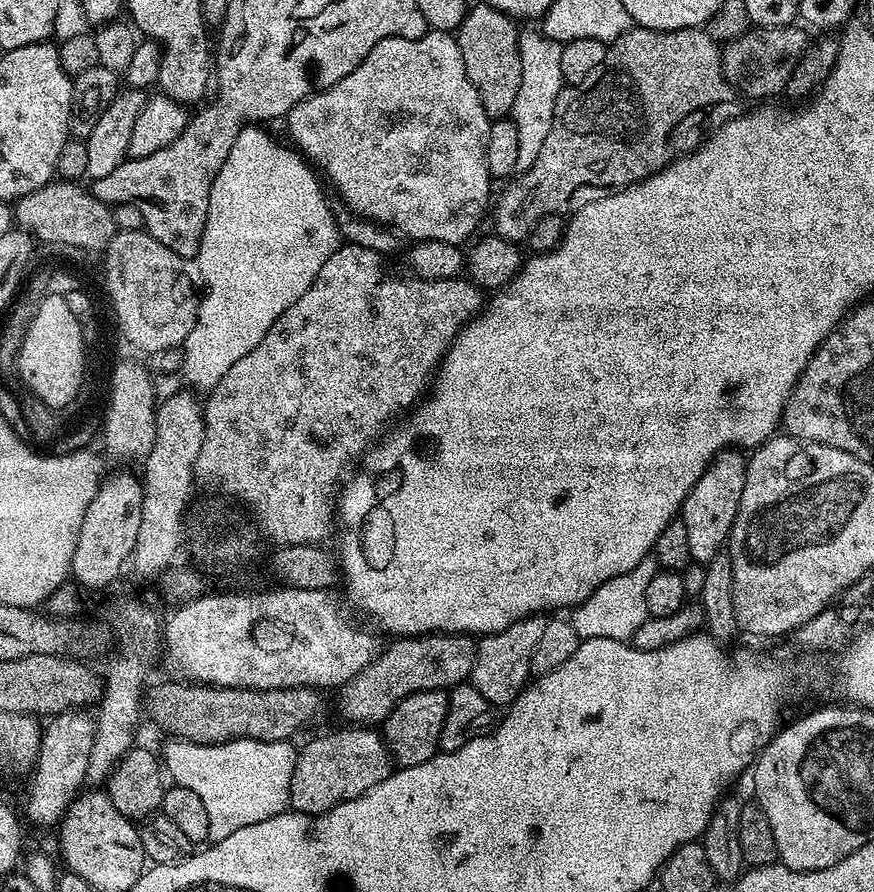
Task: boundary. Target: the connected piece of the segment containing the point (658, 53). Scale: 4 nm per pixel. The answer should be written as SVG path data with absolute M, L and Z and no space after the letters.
M633 26L611 41L602 66L596 67L580 84L566 86L558 94L554 122L550 126L550 134L546 134L546 142L542 142L542 150L538 150L538 158L534 158L532 165L511 181L513 184L505 190L497 204L495 201L495 235L513 242L524 242L539 226L540 220L562 211L579 188L623 190L629 184L661 172L670 160L668 139L672 131L687 116L718 103L724 96L726 81L721 51L721 45L703 27L655 32Z

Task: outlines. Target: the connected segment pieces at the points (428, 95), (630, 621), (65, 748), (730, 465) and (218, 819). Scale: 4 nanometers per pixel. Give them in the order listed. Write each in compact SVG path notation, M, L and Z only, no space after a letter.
M430 30L417 40L397 36L386 38L378 42L378 46L374 46L374 50L366 54L364 61L353 72L346 74L346 78L342 78L342 82L329 84L320 91L324 92L313 91L291 108L286 117L288 132L292 135L291 143L323 173L326 180L328 175L329 182L336 187L335 195L347 204L349 212L365 220L372 220L376 224L384 224L387 228L395 228L401 236L412 242L433 240L463 245L464 240L471 241L477 235L476 227L479 226L484 211L487 208L489 211L488 195L491 194L494 184L494 177L488 173L486 166L490 118L482 106L482 98L478 98L478 90L474 90L474 82L470 82L466 74L466 62L462 62L462 50L458 50L458 42L453 33Z
M649 554L634 570L626 574L618 574L618 578L609 578L604 584L590 594L583 602L576 605L570 619L574 630L581 640L590 638L610 638L611 640L631 641L632 635L649 619L646 610L646 589L650 586L650 578L658 571L655 555Z
M84 710L62 712L45 723L40 737L40 754L31 769L32 785L28 788L28 820L52 830L68 812L72 801L85 787L88 759L96 738L96 721Z
M725 450L713 460L684 499L684 507L678 516L686 526L690 554L697 565L707 566L725 551L728 535L732 533L742 502L742 486L746 486L747 469L748 461L743 451Z
M175 738L167 742L169 744L164 748L164 756L162 752L163 771L170 777L172 784L186 786L186 790L194 790L194 794L202 798L206 815L210 818L209 841L230 838L234 830L242 830L242 826L254 826L254 822L266 822L266 818L274 818L289 807L290 778L294 774L297 754L297 749L291 748L291 743L282 740L269 744L257 740L231 740L225 744L195 744Z

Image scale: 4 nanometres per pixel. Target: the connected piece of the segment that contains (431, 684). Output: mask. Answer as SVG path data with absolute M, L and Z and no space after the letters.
M429 632L427 636L396 638L366 670L339 689L341 721L352 726L380 726L394 706L415 692L451 690L471 677L477 641L459 632Z

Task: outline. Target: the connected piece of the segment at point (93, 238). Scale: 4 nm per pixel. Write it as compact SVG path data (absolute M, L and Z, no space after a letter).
M53 179L52 183L15 201L15 223L31 233L41 245L48 246L51 240L61 240L65 243L65 249L80 248L81 253L88 254L91 248L104 244L108 236L118 229L112 208L94 198L91 191L84 189L83 192L80 187L76 182Z

